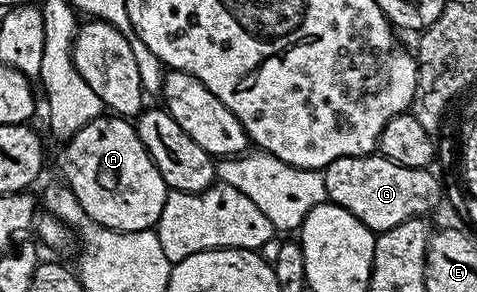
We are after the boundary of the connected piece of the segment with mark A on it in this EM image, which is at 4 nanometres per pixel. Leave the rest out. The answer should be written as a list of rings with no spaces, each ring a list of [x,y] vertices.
[[[102,116],[91,120],[83,128],[79,128],[72,138],[64,143],[65,151],[61,154],[61,162],[65,165],[67,185],[75,192],[83,212],[91,220],[95,220],[108,230],[147,230],[156,227],[159,216],[163,212],[167,187],[163,176],[159,176],[159,168],[151,160],[147,148],[137,135],[137,127],[132,121],[121,116]]]

